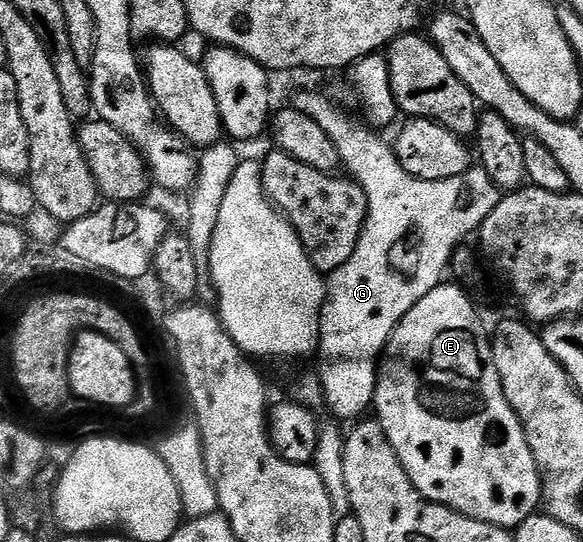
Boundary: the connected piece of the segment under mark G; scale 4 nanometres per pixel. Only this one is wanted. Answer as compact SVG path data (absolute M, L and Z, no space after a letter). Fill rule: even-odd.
M300 91L296 93L292 99L292 106L302 114L309 115L318 126L321 127L330 140L334 142L334 146L338 149L338 158L341 165L346 169L347 175L355 180L357 184L362 186L362 190L368 195L368 217L364 223L362 234L358 238L358 246L354 250L354 254L347 260L338 270L334 270L327 277L326 291L324 293L324 308L320 312L320 346L318 349L318 357L320 356L320 388L324 391L324 404L337 416L340 420L352 420L356 422L365 415L364 412L373 407L372 399L374 398L374 390L376 389L376 370L378 361L384 354L384 348L388 344L388 339L394 334L394 330L398 326L398 322L402 322L402 318L406 318L406 314L410 314L410 310L414 310L414 306L418 302L422 302L422 298L426 298L426 294L430 294L430 290L434 290L445 279L444 271L447 270L448 264L453 263L454 257L461 247L460 244L468 235L475 233L482 226L482 222L490 214L490 210L494 210L494 206L498 206L501 190L495 182L490 178L490 174L486 174L486 170L479 166L473 166L468 171L458 174L458 178L446 178L445 180L423 180L422 178L414 178L410 174L406 174L406 170L402 170L402 166L398 162L395 154L389 155L388 160L372 160L371 152L376 152L383 146L383 135L377 134L371 127L365 123L358 124L350 115L340 110L335 104L321 91Z

